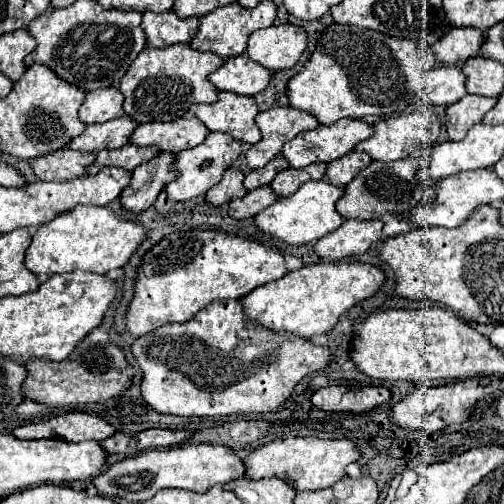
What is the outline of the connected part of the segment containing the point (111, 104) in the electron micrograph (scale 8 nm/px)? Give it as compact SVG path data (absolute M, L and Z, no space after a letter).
M114 87L88 91L86 99L80 107L80 121L102 123L102 121L122 117L124 115L122 103L124 103L124 95Z

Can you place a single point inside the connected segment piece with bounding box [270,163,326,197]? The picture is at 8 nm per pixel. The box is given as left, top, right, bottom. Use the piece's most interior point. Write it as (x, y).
(285, 183)

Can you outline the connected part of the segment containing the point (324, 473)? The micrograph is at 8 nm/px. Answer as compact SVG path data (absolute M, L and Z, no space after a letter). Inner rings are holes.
M290 437L266 443L254 449L246 459L246 477L280 477L298 491L318 491L332 487L346 477L346 467L360 459L358 447L348 439L316 439L316 437Z

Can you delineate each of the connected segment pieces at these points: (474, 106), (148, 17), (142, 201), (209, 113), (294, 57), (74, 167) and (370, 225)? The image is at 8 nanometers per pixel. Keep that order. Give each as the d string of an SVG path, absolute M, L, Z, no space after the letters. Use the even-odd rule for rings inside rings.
M464 95L460 101L452 103L450 107L446 107L444 115L446 115L446 133L452 141L458 141L466 135L466 131L474 125L482 121L482 115L486 115L486 111L490 111L494 107L496 99L490 97L482 97L482 95Z
M146 11L142 15L140 27L150 47L168 47L174 43L188 43L198 31L198 19L196 17L180 19L172 11L166 13Z
M158 153L154 159L132 171L128 187L118 197L126 211L142 213L152 207L162 187L174 179L174 173L170 171L172 159L172 153Z
M218 93L218 101L200 103L188 109L188 115L200 119L208 131L222 131L242 143L256 143L260 131L254 123L258 113L256 101L238 93Z
M284 23L254 31L248 39L246 55L270 71L280 71L294 67L304 49L304 29L292 23Z
M56 149L38 159L30 161L32 173L40 181L66 181L84 175L84 167L94 161L92 153L72 151L72 149Z
M346 219L336 231L328 233L326 237L320 237L314 243L314 253L328 259L344 259L352 255L362 255L370 249L372 243L376 243L382 235L382 221L370 219L370 221L352 221Z

